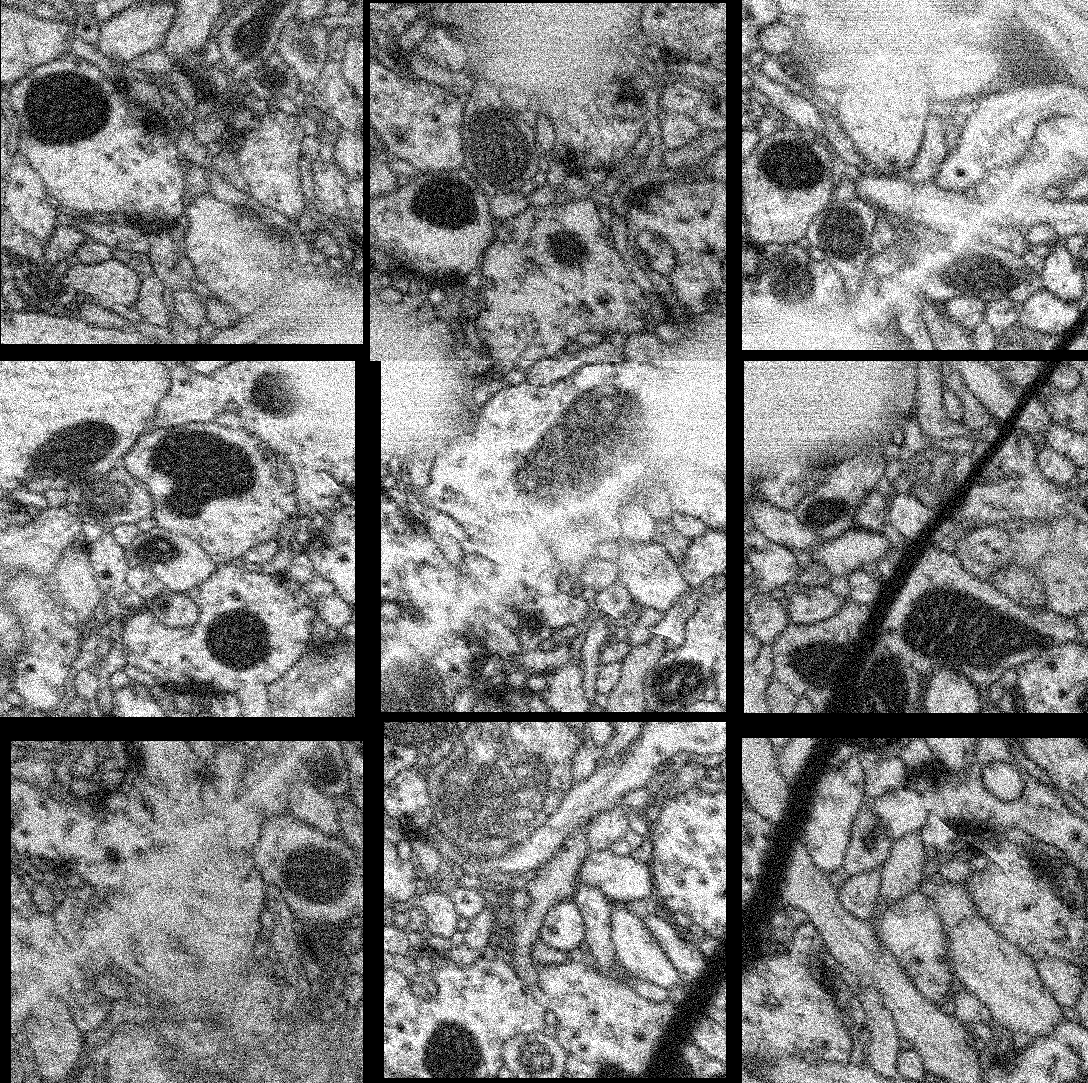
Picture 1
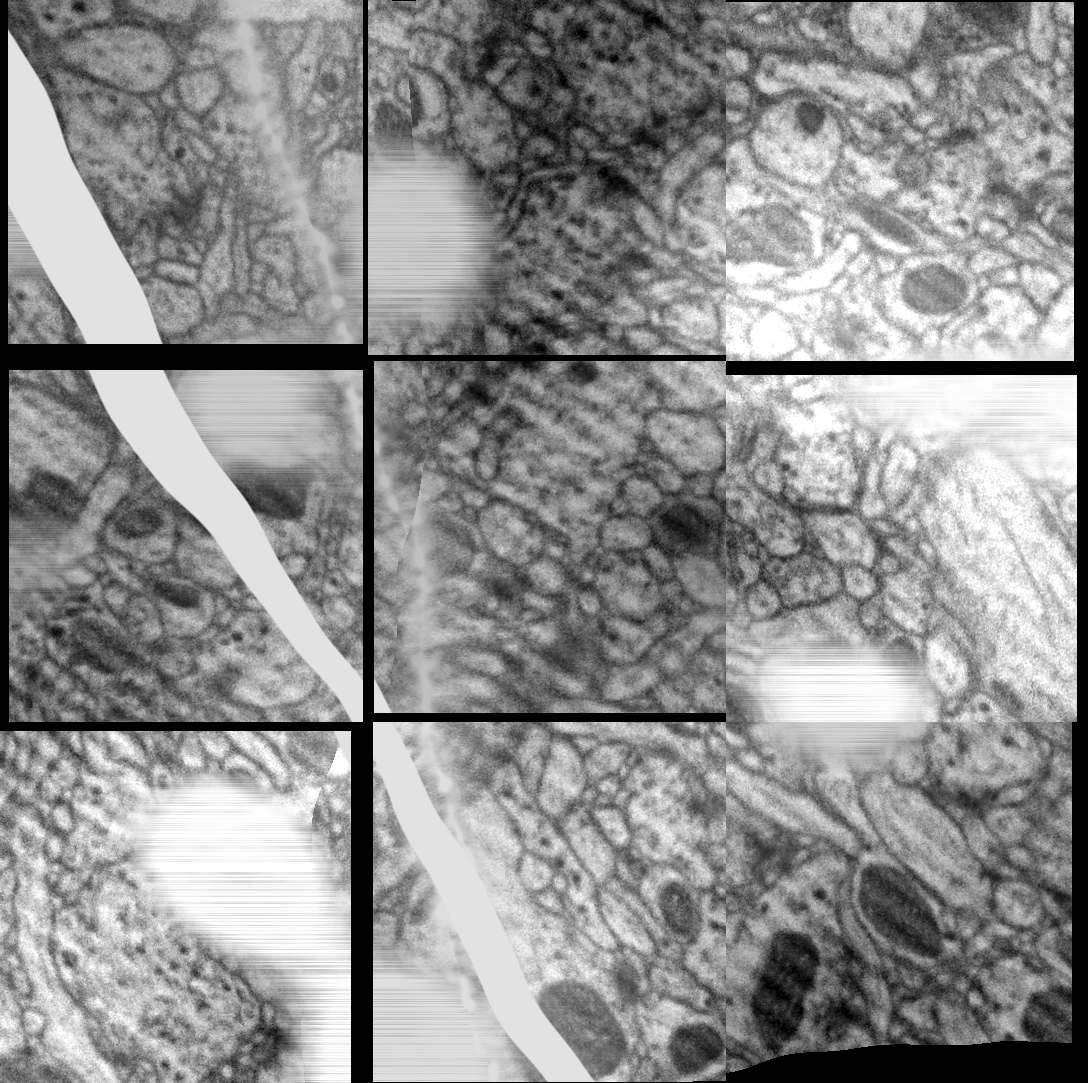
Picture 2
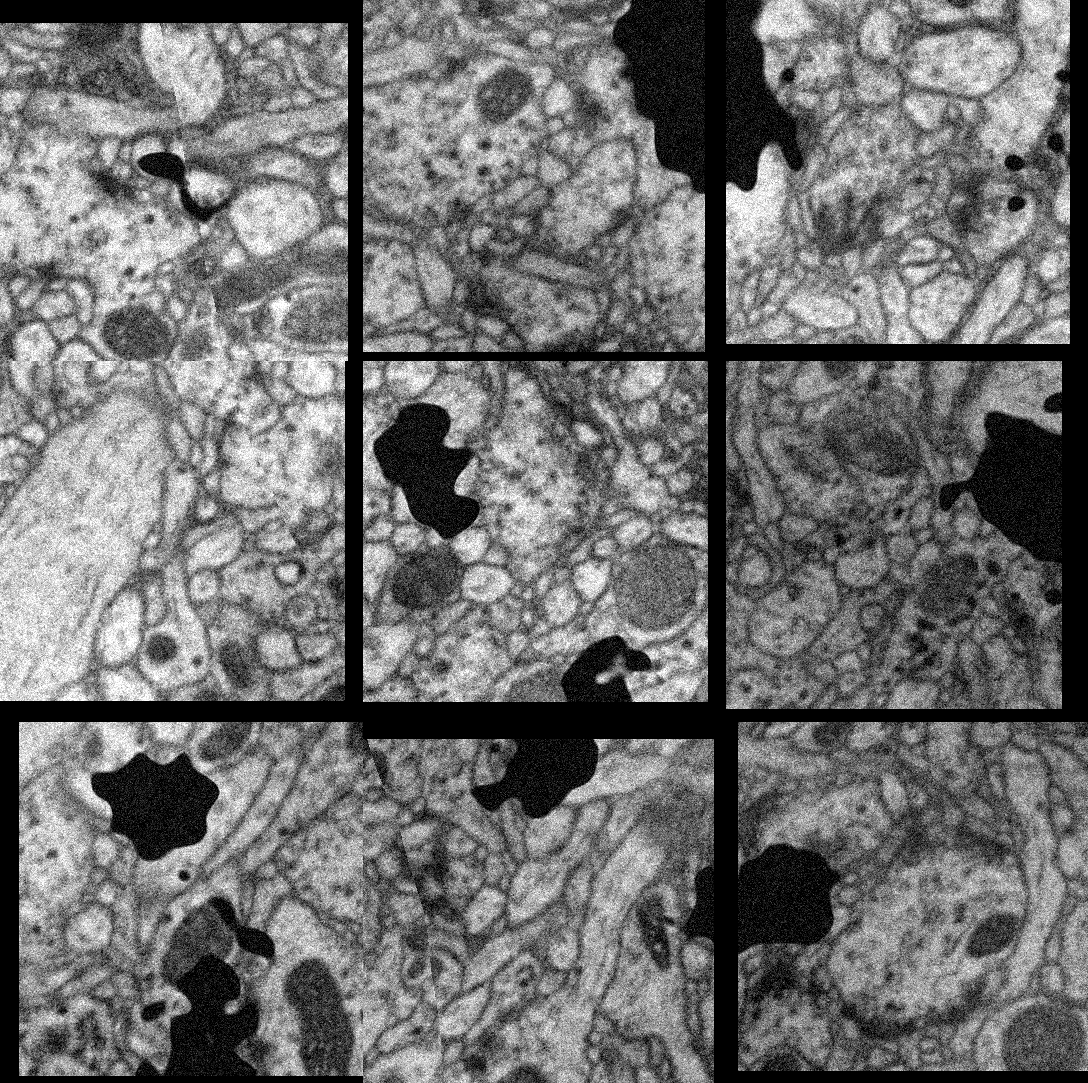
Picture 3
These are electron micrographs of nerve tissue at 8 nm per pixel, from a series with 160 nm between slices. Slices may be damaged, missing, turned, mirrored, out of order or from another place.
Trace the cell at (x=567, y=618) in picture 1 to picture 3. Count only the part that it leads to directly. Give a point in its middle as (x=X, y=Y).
(x=591, y=578)

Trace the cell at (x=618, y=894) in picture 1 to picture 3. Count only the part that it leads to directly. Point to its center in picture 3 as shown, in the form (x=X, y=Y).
(x=489, y=902)

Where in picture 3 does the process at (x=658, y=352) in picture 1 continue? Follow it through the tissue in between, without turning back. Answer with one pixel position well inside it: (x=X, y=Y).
(x=408, y=375)

